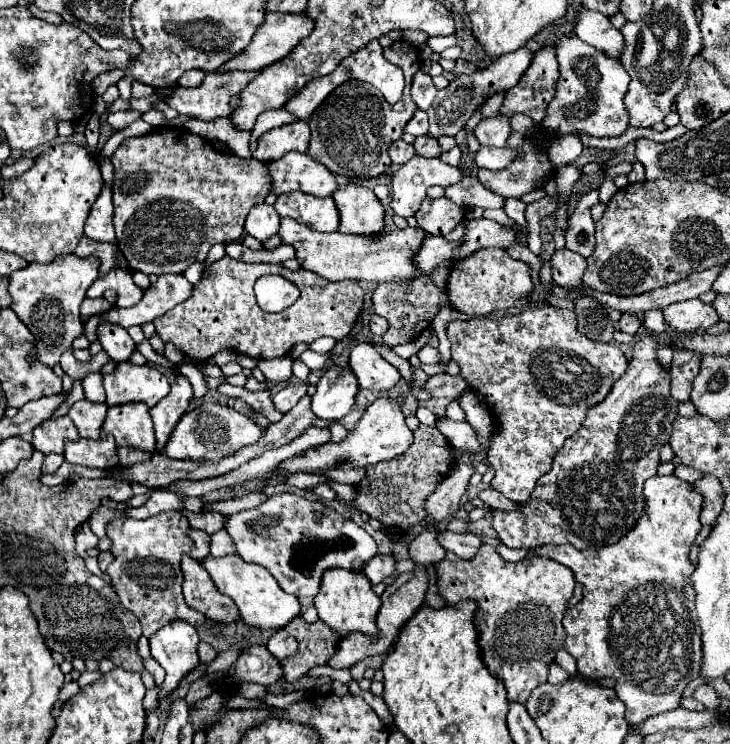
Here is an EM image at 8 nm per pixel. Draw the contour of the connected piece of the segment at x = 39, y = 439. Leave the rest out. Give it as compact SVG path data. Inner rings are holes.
M68 415L58 417L58 419L46 419L42 421L34 431L34 449L42 451L44 455L48 453L62 453L64 451L64 441L78 439L78 431L76 425L72 423L72 419Z

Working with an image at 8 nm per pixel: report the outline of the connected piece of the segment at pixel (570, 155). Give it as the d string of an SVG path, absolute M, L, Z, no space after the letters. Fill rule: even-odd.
M562 135L548 143L548 157L552 157L554 171L558 171L566 163L574 163L582 153L582 141L576 135Z

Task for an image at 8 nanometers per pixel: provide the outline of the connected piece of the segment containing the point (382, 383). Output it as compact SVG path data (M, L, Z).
M354 343L348 365L358 377L360 387L368 391L388 391L400 379L398 369L384 361L370 343Z

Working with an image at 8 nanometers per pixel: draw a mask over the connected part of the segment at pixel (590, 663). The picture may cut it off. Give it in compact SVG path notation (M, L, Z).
M654 475L644 483L644 497L644 517L640 517L636 527L616 545L586 551L580 551L574 545L544 545L534 549L534 555L550 557L570 567L576 581L584 585L584 599L572 605L564 617L564 649L578 661L580 675L588 675L590 679L612 677L618 681L614 689L626 705L626 721L630 725L638 725L652 715L680 707L682 691L700 675L702 663L702 629L694 609L696 591L690 579L694 565L688 561L690 547L702 529L698 521L702 495L676 475Z

